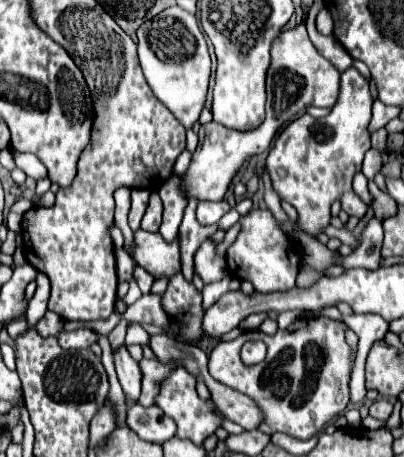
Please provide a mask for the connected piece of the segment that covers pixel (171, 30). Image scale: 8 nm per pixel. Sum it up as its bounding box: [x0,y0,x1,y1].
[137,6,211,128]

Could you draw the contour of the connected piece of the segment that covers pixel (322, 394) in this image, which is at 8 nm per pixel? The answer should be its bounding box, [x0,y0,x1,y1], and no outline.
[209,317,351,440]

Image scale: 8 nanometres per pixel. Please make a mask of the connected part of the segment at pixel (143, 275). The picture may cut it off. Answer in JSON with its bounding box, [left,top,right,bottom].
[135,266,155,294]

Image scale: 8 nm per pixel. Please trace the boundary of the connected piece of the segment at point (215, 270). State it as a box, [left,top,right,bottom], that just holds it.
[195,238,227,284]

